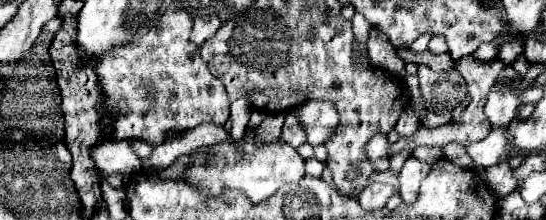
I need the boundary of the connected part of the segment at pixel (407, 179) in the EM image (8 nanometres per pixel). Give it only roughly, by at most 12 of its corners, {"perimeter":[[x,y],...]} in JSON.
{"perimeter":[[409,157],[399,173],[399,193],[405,203],[419,195],[429,163]]}

